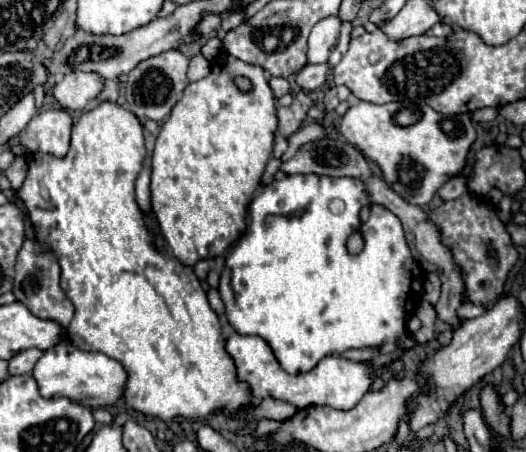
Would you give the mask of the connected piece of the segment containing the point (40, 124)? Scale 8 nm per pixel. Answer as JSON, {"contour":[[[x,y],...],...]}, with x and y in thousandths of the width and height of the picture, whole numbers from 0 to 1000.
{"contour":[[[86,243],[74,248],[63,270],[36,296],[36,319],[48,327],[51,341],[82,336],[101,345],[124,345],[131,332],[131,301],[135,301],[139,265],[127,243]]]}

